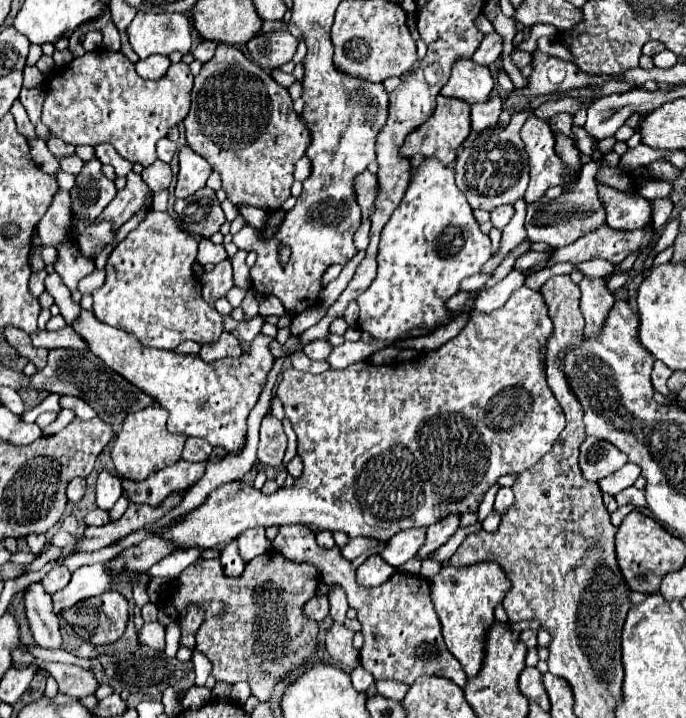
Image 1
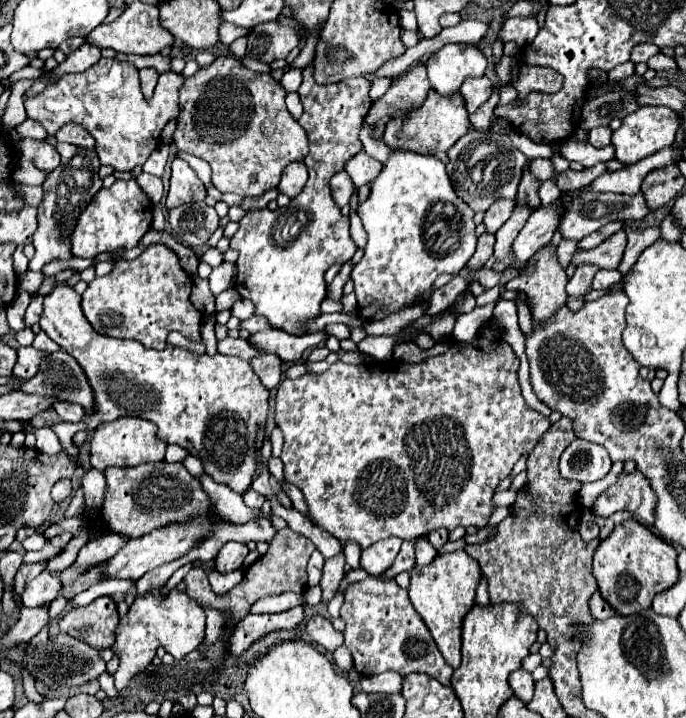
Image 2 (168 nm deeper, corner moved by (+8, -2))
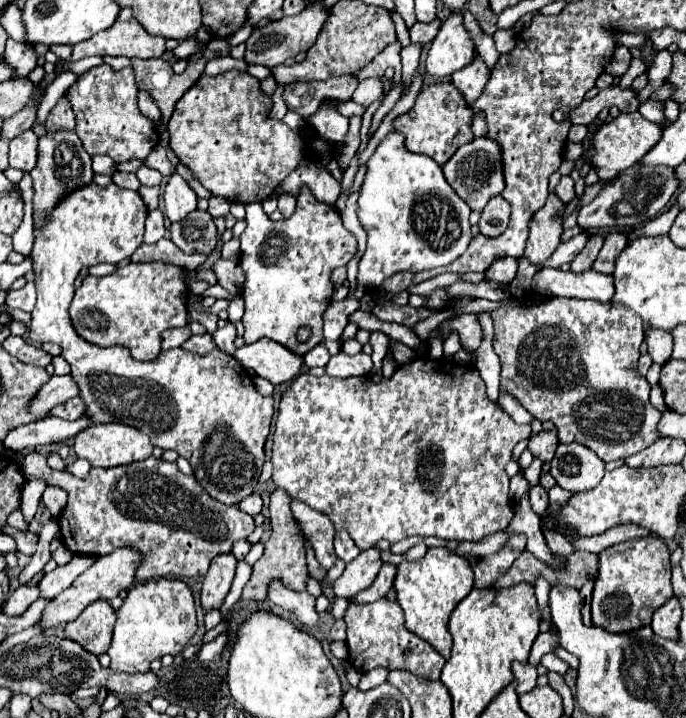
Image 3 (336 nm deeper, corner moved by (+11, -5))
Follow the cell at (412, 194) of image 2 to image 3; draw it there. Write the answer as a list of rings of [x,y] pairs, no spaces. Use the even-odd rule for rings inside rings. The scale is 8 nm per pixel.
[[[386,134],[376,152],[366,162],[366,176],[358,196],[358,220],[368,234],[368,248],[360,260],[358,282],[366,290],[374,290],[396,272],[422,272],[450,264],[460,254],[464,254],[468,242],[472,240],[468,214],[470,208],[460,202],[460,196],[456,196],[452,186],[448,186],[446,178],[442,176],[442,168],[432,158],[408,152],[404,146],[404,134]]]

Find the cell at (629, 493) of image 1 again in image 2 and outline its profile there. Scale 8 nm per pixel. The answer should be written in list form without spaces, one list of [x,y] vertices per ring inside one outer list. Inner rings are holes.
[[[639,471],[621,473],[619,481],[601,493],[593,505],[593,511],[601,517],[609,517],[621,509],[631,511],[637,521],[653,525],[655,493]]]

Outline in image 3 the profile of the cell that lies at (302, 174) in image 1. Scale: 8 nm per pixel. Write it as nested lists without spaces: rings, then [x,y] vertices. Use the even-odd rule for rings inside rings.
[[[280,194],[278,196],[278,210],[282,212],[282,218],[290,218],[292,216],[294,204],[296,204],[294,196],[288,196],[288,194]]]

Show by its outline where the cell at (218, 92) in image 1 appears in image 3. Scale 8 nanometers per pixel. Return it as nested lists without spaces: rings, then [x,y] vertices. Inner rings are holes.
[[[230,70],[214,78],[202,76],[176,104],[168,122],[170,148],[208,192],[230,202],[262,202],[304,158],[300,134],[280,120],[270,120],[270,110],[272,98],[246,72]]]

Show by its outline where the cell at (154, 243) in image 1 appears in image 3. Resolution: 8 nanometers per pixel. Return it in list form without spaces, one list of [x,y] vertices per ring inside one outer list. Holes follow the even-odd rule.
[[[142,262],[118,268],[110,276],[88,276],[82,286],[76,288],[70,304],[70,320],[80,338],[96,346],[124,346],[130,350],[134,360],[154,360],[160,354],[160,334],[168,328],[186,324],[186,300],[188,288],[182,280],[182,268],[164,262]]]

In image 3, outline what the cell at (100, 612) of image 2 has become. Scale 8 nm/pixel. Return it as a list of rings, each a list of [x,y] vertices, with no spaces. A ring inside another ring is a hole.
[[[96,600],[88,608],[84,608],[74,622],[64,626],[64,632],[84,650],[92,652],[94,656],[100,656],[110,648],[114,620],[114,608],[104,600]]]

